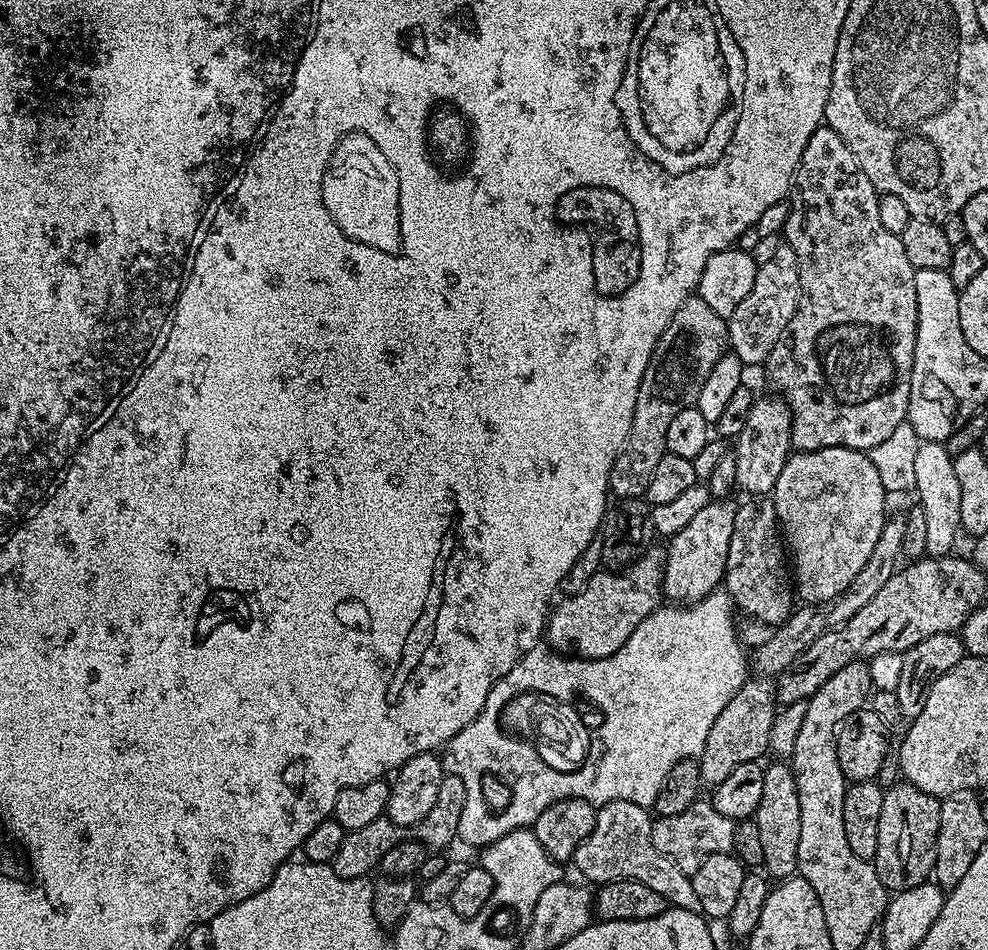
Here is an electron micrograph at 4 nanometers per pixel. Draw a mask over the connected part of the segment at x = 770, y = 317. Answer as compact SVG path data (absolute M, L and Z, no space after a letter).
M780 242L765 260L759 261L754 287L750 290L750 294L746 294L746 298L742 298L738 310L734 310L734 314L727 317L731 355L737 356L745 366L763 365L770 350L774 350L774 342L778 342L790 318L794 318L794 310L799 301L798 258L794 258L794 250L787 242Z

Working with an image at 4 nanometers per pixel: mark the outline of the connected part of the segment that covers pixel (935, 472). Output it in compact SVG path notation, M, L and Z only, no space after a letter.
M925 440L918 446L914 461L915 495L926 514L928 556L947 556L953 551L956 539L962 536L960 511L962 510L962 493L958 487L958 474L954 474L954 457L938 440Z

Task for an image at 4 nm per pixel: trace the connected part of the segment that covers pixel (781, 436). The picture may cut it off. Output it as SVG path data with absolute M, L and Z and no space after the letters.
M779 394L772 396L757 395L750 406L750 415L746 418L746 426L742 426L742 434L734 438L734 466L738 470L737 489L752 498L767 497L778 482L778 474L782 474L782 466L786 466L792 447L792 412L788 402Z

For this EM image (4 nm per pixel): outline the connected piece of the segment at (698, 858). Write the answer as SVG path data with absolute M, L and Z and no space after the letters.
M701 798L686 810L682 810L682 814L653 819L653 844L657 847L658 853L664 854L679 870L692 877L698 866L702 866L702 862L710 858L710 854L732 851L736 825L737 821L726 818L726 814L718 814L712 803Z

